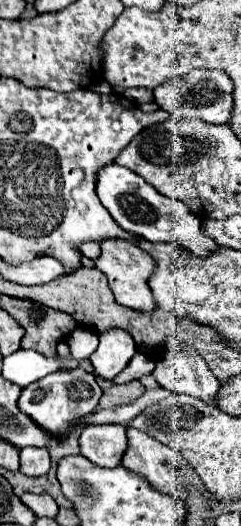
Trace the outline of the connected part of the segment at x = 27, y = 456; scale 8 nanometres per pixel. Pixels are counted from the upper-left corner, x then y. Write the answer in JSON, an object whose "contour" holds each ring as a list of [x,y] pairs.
{"contour":[[[26,447],[20,451],[20,471],[28,477],[42,477],[50,471],[50,455],[48,449]]]}

